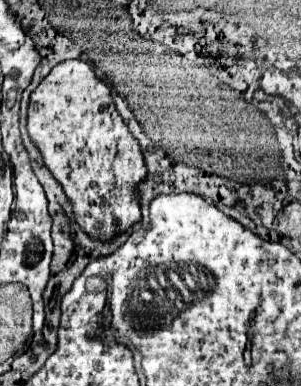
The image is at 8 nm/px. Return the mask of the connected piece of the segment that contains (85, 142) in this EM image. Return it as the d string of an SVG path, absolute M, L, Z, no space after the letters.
M65 60L41 80L41 84L31 92L29 98L27 130L33 144L39 148L45 166L51 170L51 174L71 200L77 224L89 236L109 240L115 234L127 230L133 222L141 220L141 208L135 202L135 184L147 176L141 148L117 114L115 104L109 96L109 88L95 76L87 62Z

